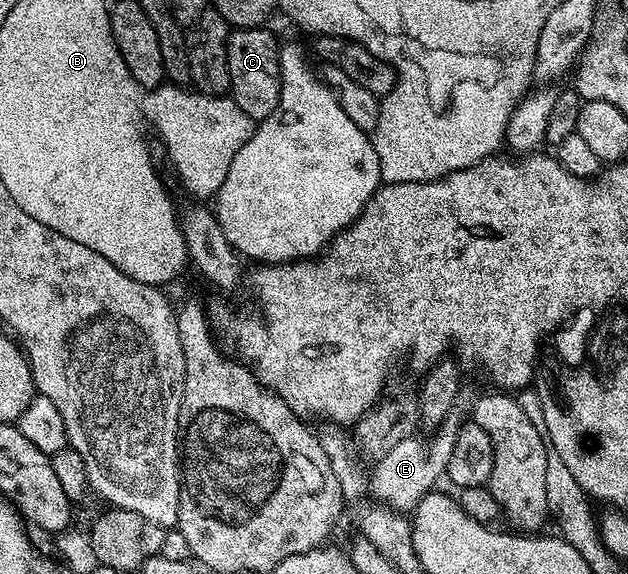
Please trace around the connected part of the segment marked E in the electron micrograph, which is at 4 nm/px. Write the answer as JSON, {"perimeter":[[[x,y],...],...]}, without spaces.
{"perimeter":[[[450,415],[434,431],[433,440],[429,443],[419,436],[410,436],[400,445],[393,446],[383,459],[374,463],[369,478],[369,490],[372,497],[379,498],[380,503],[394,511],[411,512],[419,504],[421,498],[432,491],[435,482],[447,472],[449,459],[452,458],[453,446],[459,436],[460,420]]]}

